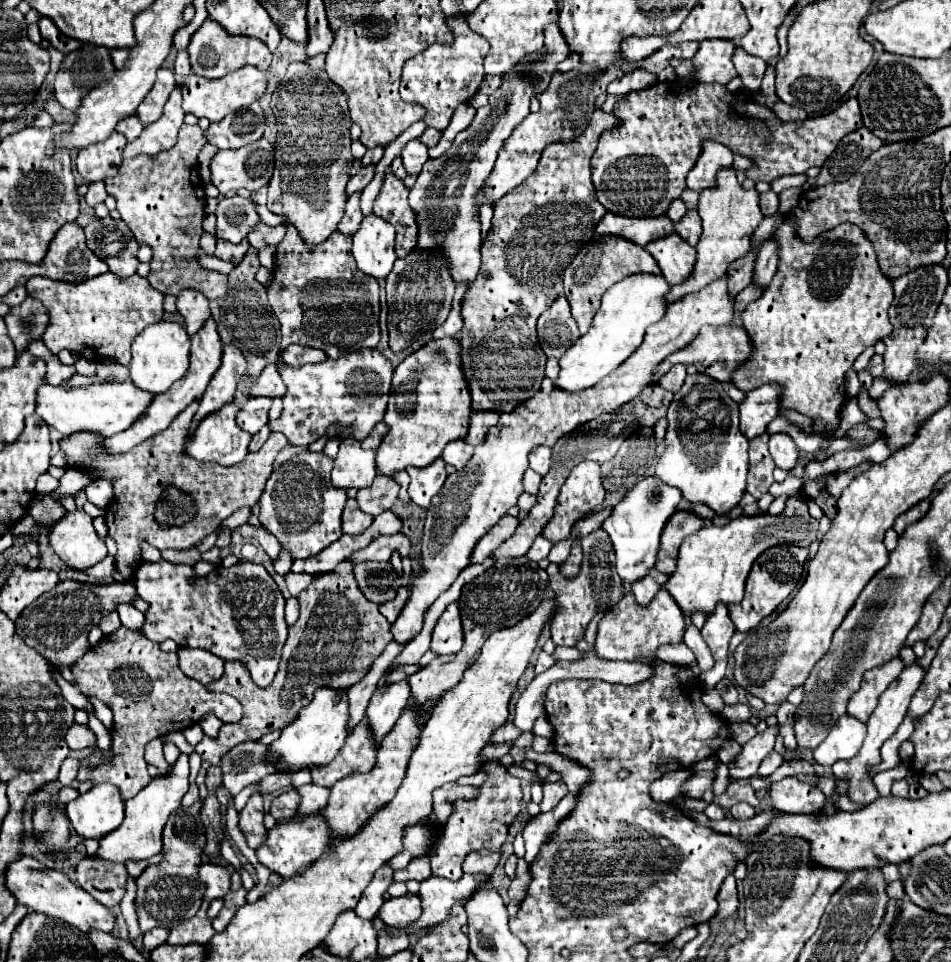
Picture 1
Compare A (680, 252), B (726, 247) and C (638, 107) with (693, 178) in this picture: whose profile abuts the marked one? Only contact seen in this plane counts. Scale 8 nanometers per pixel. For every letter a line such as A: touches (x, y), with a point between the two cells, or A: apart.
A: apart
B: touches (715, 177)
C: touches (700, 151)

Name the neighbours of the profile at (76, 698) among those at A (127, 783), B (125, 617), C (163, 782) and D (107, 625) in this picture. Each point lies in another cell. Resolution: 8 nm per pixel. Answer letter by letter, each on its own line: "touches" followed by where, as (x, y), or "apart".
A: touches (79, 690)
B: apart
C: apart
D: apart

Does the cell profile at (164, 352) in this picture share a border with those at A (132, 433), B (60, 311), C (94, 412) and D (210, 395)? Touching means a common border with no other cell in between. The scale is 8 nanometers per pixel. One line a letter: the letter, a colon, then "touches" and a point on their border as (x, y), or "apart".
A: touches (184, 373)
B: touches (137, 335)
C: touches (141, 388)
D: apart

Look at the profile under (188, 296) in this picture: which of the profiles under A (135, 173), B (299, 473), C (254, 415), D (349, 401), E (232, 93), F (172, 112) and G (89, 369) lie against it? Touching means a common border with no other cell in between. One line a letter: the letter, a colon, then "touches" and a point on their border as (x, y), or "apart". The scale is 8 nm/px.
A: touches (193, 289)
B: apart
C: apart
D: apart
E: apart
F: apart
G: apart

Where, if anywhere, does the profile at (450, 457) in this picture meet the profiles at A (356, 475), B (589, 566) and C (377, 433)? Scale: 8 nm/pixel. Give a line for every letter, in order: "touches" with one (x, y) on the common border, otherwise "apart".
A: apart
B: apart
C: apart

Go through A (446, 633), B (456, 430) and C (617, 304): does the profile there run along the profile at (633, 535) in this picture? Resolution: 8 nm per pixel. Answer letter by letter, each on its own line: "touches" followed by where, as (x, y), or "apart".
A: apart
B: apart
C: apart

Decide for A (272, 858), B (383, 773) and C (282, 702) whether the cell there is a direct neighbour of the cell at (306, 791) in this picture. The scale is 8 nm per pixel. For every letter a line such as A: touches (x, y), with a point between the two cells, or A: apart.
A: touches (308, 813)
B: touches (327, 800)
C: apart

